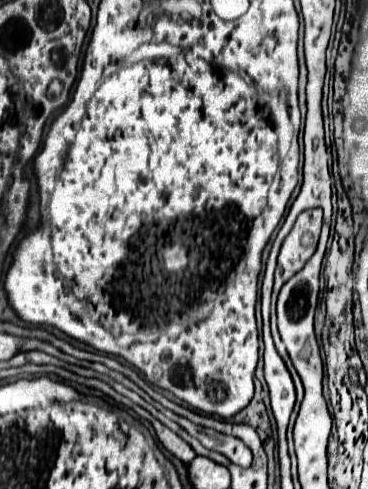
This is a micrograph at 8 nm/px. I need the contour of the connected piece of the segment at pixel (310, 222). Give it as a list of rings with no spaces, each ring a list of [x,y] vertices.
[[[308,209],[302,211],[284,239],[278,255],[278,265],[274,273],[274,291],[272,299],[276,299],[280,287],[296,275],[304,263],[314,255],[316,245],[318,245],[318,235],[320,235],[320,225],[322,225],[322,209]]]

